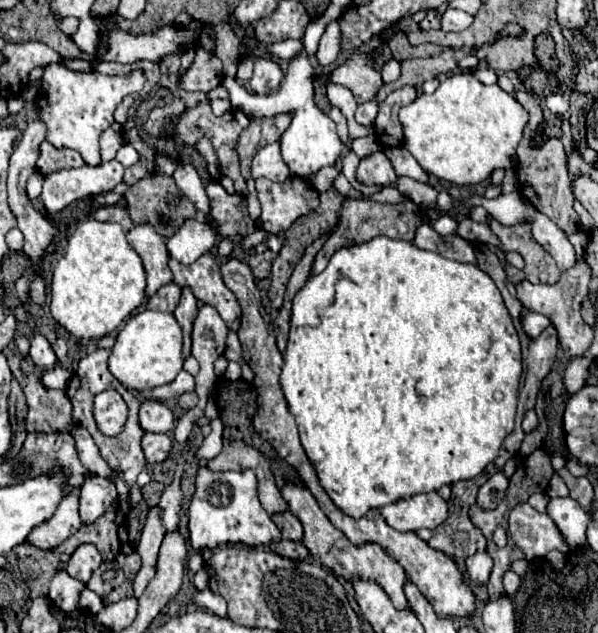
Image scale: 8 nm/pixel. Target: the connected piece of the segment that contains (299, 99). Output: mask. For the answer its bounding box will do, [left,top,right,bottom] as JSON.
[221,53,343,177]

